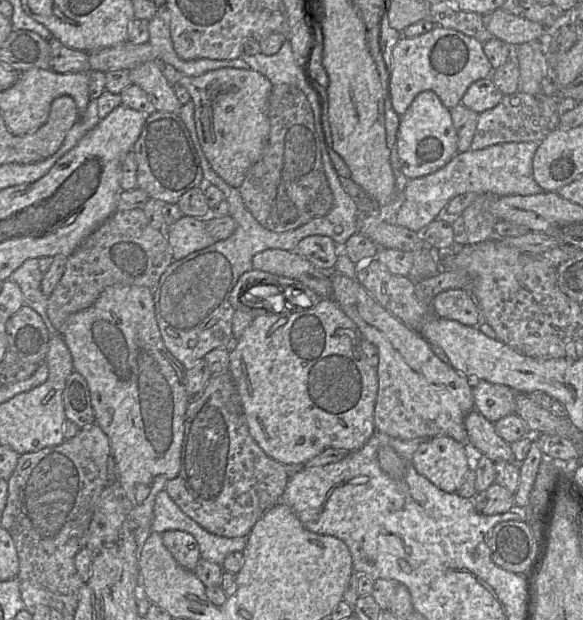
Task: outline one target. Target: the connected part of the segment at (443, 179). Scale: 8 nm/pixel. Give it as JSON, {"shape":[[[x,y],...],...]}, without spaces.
{"shape":[[[506,142],[480,150],[457,152],[442,168],[432,174],[410,179],[404,200],[395,216],[395,224],[417,233],[444,214],[449,201],[459,194],[475,192],[496,196],[534,195],[545,192],[533,177],[533,157],[540,142]]]}

